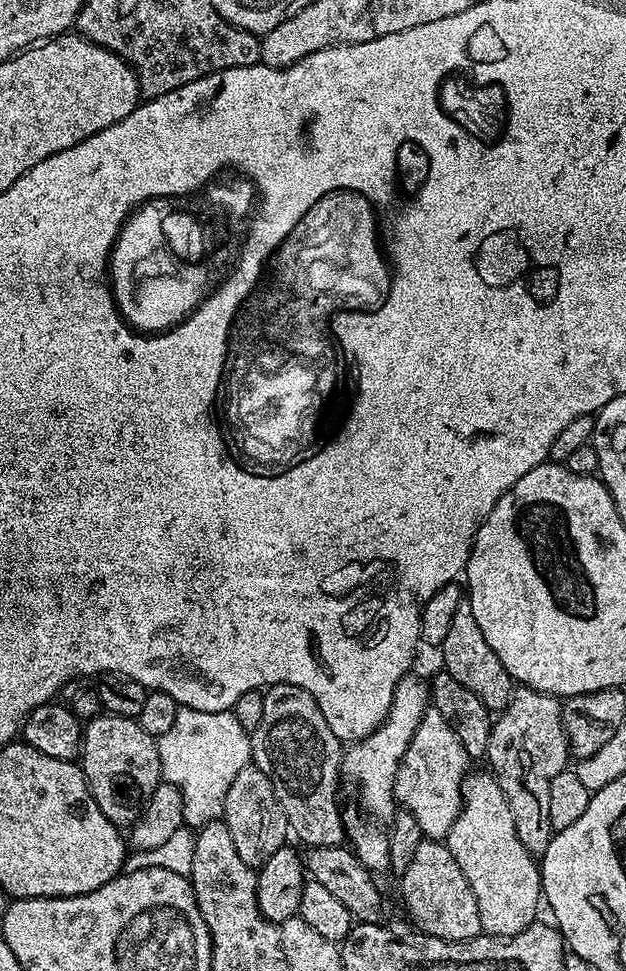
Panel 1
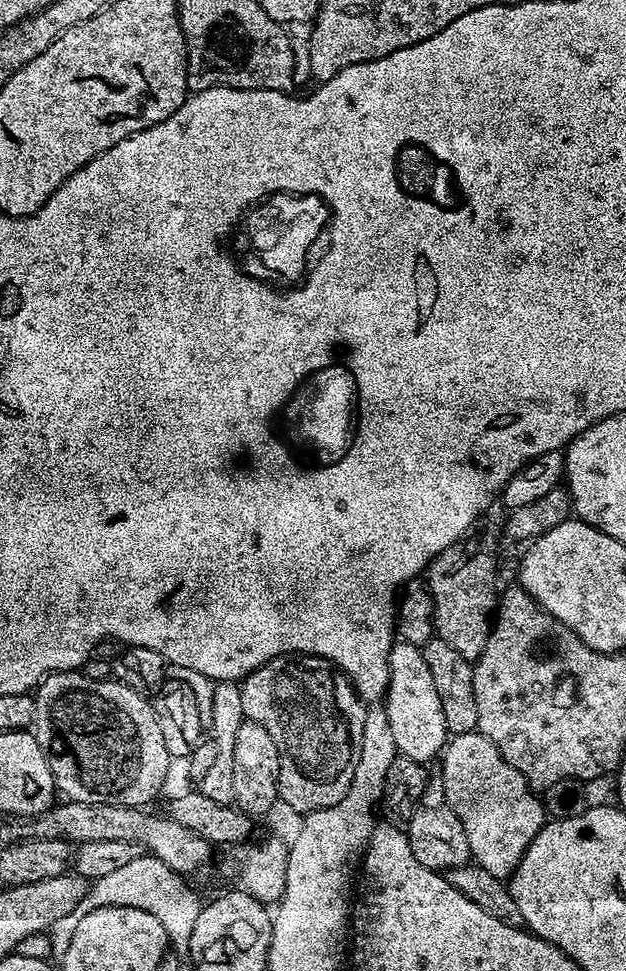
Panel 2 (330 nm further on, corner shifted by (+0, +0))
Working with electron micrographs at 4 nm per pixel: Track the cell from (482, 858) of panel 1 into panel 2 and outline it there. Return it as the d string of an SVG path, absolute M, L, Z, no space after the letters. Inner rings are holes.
M478 730L452 736L444 745L439 764L438 779L444 787L444 801L452 807L454 814L458 814L462 830L466 830L466 842L470 842L472 860L482 866L486 874L507 881L518 866L522 854L526 854L530 842L534 842L538 830L544 828L546 813L543 799L526 782L526 778L522 778L522 774L518 774L518 770L514 770L506 758L502 758L498 746L494 746L494 742L490 742L490 738Z

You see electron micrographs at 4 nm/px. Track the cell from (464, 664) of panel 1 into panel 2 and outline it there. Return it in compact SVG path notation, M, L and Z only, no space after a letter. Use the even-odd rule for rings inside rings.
M483 524L479 525L481 536L469 535L454 546L442 550L442 554L435 556L426 569L426 583L434 602L432 621L436 627L435 635L442 642L447 642L453 650L458 650L458 654L462 654L462 658L473 662L482 654L482 650L486 650L486 638L490 638L492 621L498 603L496 556L492 553L496 548L496 536L492 533L490 525Z

